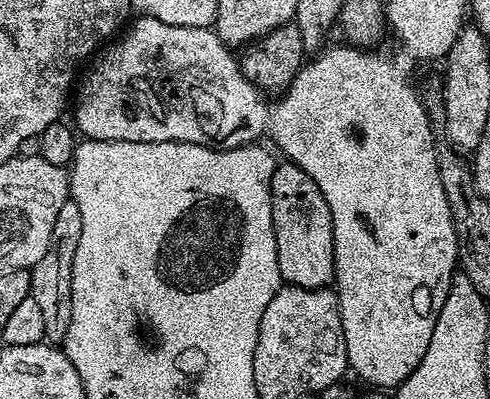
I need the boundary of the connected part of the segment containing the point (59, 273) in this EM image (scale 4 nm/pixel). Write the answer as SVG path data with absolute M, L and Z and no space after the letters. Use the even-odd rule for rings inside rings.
M67 200L56 216L48 252L44 252L44 256L40 256L38 263L30 270L30 297L40 304L40 312L44 316L44 339L50 344L65 343L68 324L72 324L72 264L76 260L76 244L80 244L80 208L76 208L73 200Z

